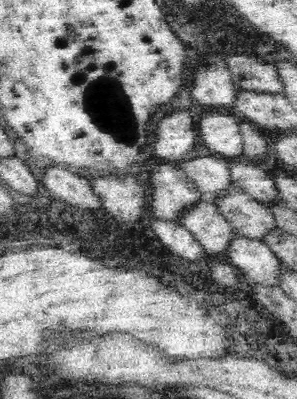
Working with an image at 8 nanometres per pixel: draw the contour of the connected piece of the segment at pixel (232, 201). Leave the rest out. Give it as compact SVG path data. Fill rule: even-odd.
M234 186L231 194L219 203L220 213L235 227L238 235L267 245L267 235L278 230L272 211L254 202Z

